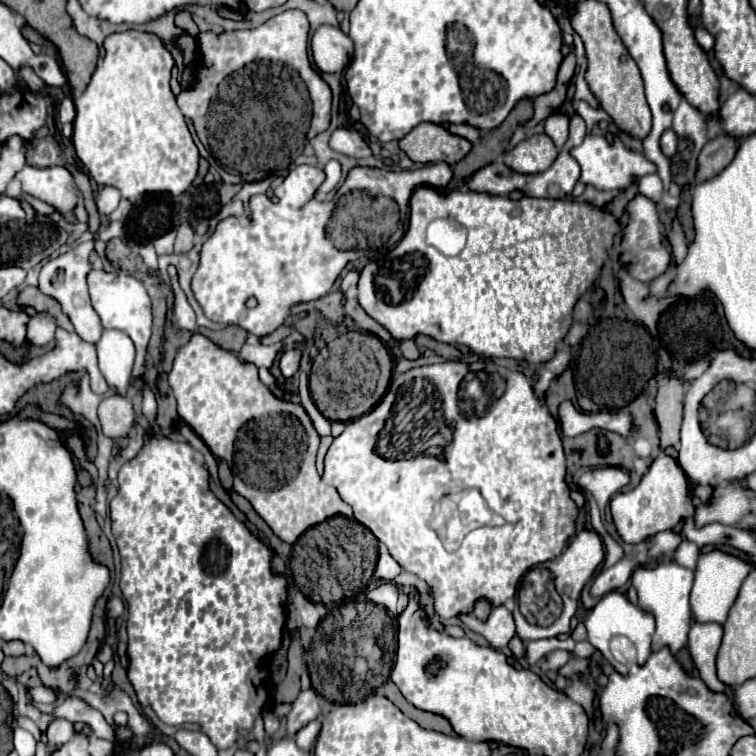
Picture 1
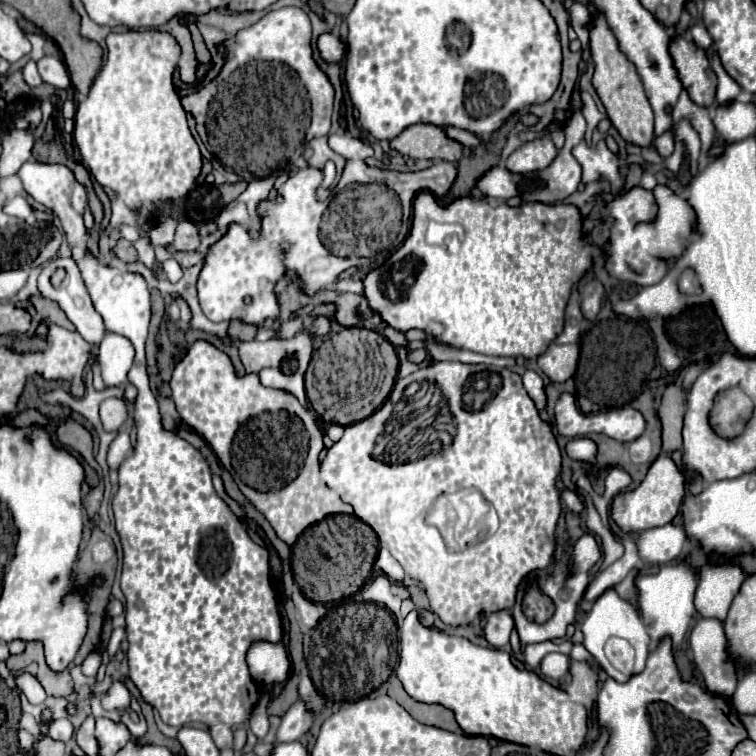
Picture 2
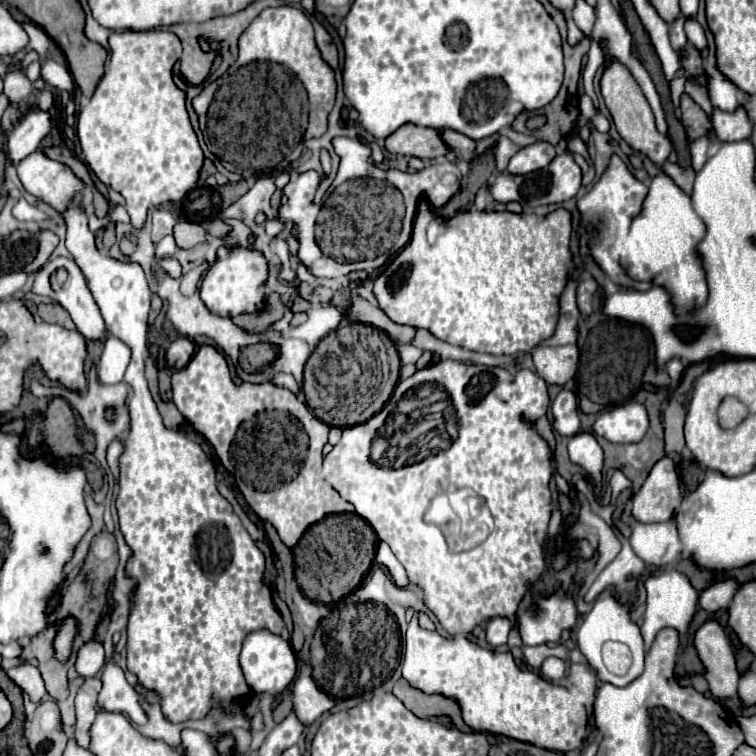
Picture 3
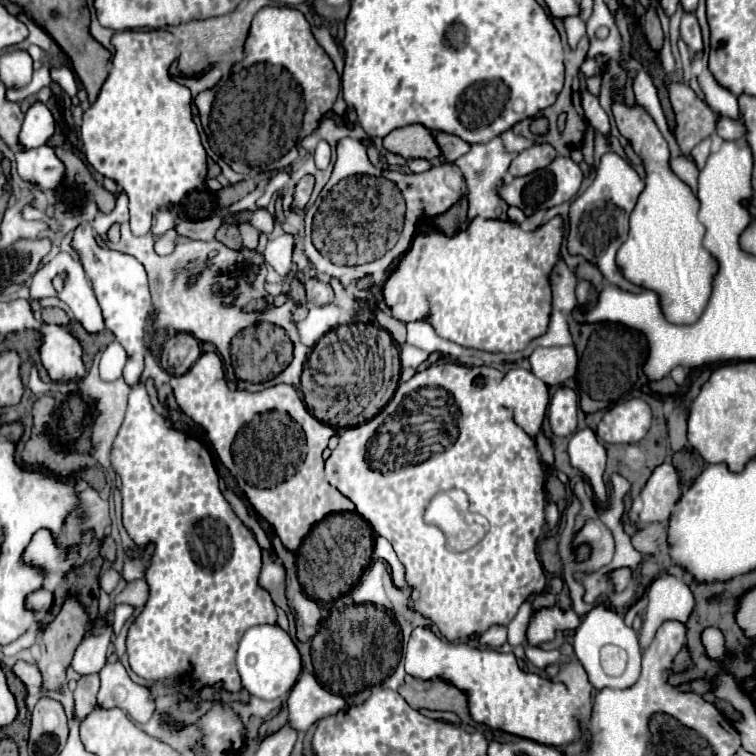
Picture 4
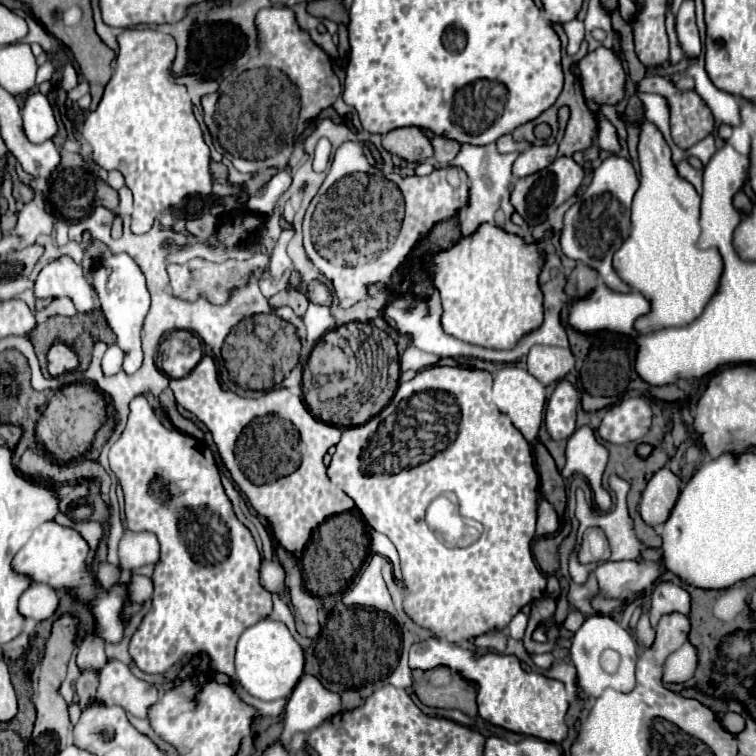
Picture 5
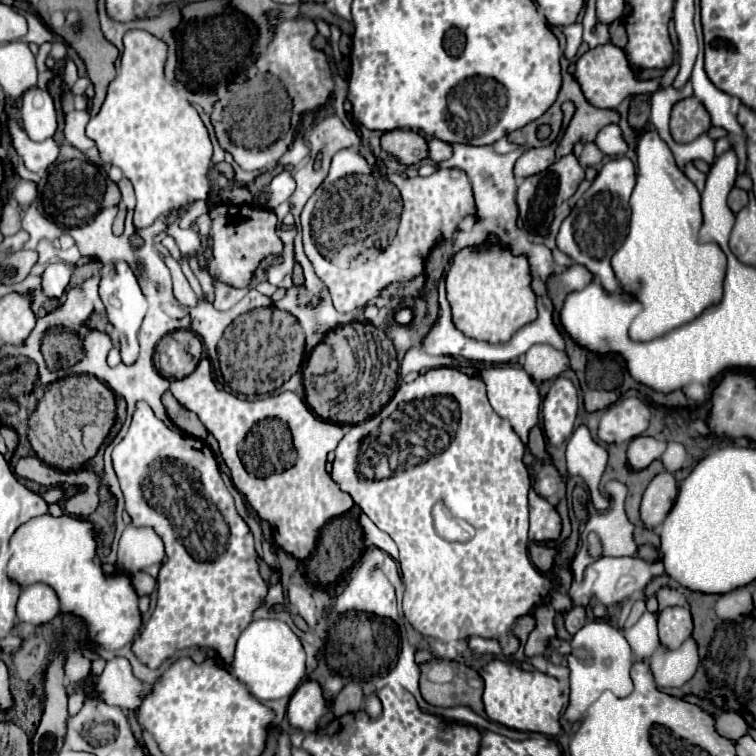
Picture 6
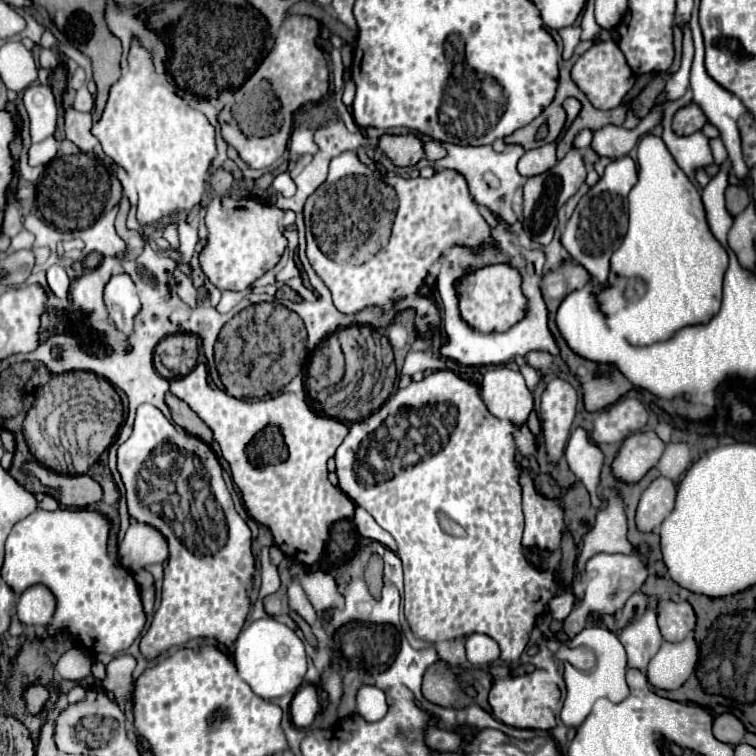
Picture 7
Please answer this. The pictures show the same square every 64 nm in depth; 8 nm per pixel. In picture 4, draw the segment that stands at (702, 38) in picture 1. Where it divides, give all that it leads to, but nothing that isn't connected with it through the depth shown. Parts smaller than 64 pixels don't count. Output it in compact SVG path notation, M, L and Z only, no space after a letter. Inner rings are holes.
M684 14L682 22L680 22L680 36L682 40L688 44L688 48L692 52L700 52L704 42L702 42L702 32L700 32L700 24L696 20L694 14Z

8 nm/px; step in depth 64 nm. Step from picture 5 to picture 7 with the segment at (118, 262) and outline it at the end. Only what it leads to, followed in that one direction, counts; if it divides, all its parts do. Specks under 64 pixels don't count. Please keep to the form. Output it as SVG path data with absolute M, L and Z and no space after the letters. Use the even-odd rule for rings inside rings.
M126 272L112 276L106 282L104 302L108 308L110 320L116 324L120 332L124 332L124 336L130 338L134 332L134 318L142 310L142 302L138 298L132 278Z

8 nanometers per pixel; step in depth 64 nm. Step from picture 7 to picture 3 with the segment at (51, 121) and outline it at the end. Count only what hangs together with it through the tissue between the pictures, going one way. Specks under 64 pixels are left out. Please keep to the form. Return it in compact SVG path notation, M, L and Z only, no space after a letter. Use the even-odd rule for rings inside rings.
M32 110L24 116L20 126L6 134L6 162L18 164L38 150L42 138L50 132L50 116L42 110Z

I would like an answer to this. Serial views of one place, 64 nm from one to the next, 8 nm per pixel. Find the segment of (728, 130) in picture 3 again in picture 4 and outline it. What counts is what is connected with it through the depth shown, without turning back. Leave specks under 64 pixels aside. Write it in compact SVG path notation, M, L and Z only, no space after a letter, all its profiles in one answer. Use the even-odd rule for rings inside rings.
M718 116L718 122L716 122L716 132L720 138L724 140L738 140L746 134L746 126L744 122L738 118L728 118L728 116Z

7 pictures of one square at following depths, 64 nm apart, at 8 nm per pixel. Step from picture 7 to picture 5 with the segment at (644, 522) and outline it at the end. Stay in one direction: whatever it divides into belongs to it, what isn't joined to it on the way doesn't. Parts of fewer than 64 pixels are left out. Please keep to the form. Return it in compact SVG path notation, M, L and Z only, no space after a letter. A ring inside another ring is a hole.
M668 466L660 468L650 478L648 486L642 492L642 500L640 500L642 520L652 528L664 524L678 500L678 494L680 494L678 476Z

